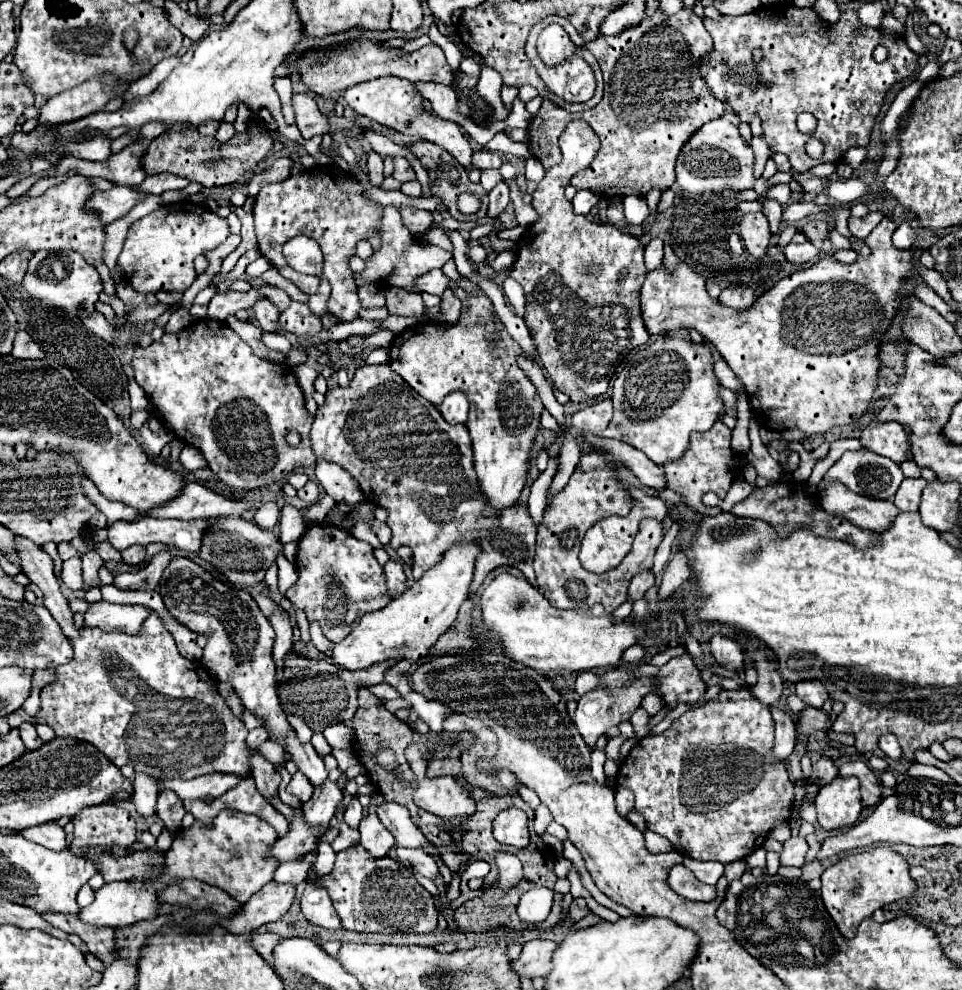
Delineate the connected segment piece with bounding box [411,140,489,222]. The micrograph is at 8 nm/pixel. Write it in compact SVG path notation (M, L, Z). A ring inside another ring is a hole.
M425 140L415 142L415 144L411 146L411 150L415 152L415 156L421 160L423 168L425 168L427 174L429 174L429 188L431 188L431 192L443 200L443 206L447 208L447 212L449 212L455 220L459 220L459 222L471 222L471 220L481 220L481 218L487 214L487 204L489 204L487 192L483 190L481 184L473 184L473 188L471 188L471 180L467 178L467 170L465 170L447 150L443 150L443 148L437 146L437 144L425 142ZM467 190L473 192L473 194L477 194L477 196L481 198L481 202L483 202L483 204L481 204L481 210L475 212L475 214L471 214L471 216L465 216L465 214L461 214L461 212L457 210L457 196L463 194L463 192L467 192Z

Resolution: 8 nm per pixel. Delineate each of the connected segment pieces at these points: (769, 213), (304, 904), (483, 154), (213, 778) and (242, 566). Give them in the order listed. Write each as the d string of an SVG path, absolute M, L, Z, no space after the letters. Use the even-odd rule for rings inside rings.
M765 198L765 204L763 204L763 214L769 218L769 226L771 226L771 232L777 234L779 232L779 226L781 226L781 204L775 202L775 200L769 200Z
M307 882L303 898L301 898L301 910L307 920L311 920L313 924L321 928L329 928L329 930L341 928L341 920L331 904L327 890L321 884Z
M475 150L473 158L471 158L473 166L477 166L479 170L487 170L487 168L499 168L503 164L501 156L497 152L489 152L489 150Z
M205 774L205 776L191 778L191 780L165 780L165 782L159 782L159 790L169 788L169 790L177 792L177 796L181 796L181 800L205 798L205 796L217 798L217 796L223 796L233 786L237 786L239 782L241 782L241 778L237 778L233 774Z
M217 518L211 522L209 530L203 536L203 546L199 550L201 560L213 564L233 586L251 588L263 582L265 572L275 564L275 558L281 554L281 540L269 530L259 528L253 522L243 518Z

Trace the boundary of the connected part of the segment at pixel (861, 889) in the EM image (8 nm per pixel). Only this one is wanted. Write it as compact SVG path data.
M875 846L871 850L847 856L837 864L829 866L821 876L823 904L837 924L839 932L849 940L857 934L859 924L865 918L871 918L877 908L883 908L885 904L891 904L899 898L909 898L915 888L917 884L909 876L909 866L905 858L887 846Z

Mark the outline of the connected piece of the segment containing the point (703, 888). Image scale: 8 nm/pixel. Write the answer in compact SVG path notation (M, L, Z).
M675 864L669 870L667 884L671 886L673 892L681 894L687 900L707 902L707 900L713 900L713 896L715 896L715 886L707 886L707 884L697 882L695 876L693 876L693 872L689 872L683 864Z

